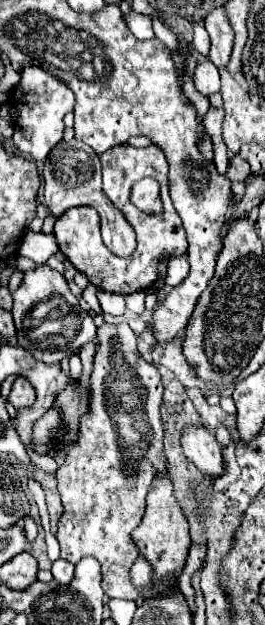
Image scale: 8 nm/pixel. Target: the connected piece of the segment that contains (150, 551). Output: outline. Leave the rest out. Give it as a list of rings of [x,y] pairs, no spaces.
[[[168,472],[164,476],[156,476],[156,480],[152,482],[152,492],[148,492],[148,508],[144,514],[144,520],[140,522],[140,526],[132,532],[132,538],[136,542],[136,546],[140,548],[140,554],[152,564],[154,568],[154,588],[144,592],[144,598],[150,598],[156,594],[156,588],[162,590],[160,580],[168,574],[178,576],[184,568],[186,556],[188,556],[188,548],[190,548],[190,534],[188,534],[188,520],[178,504],[178,500],[174,498],[174,486],[172,480],[168,476]]]

